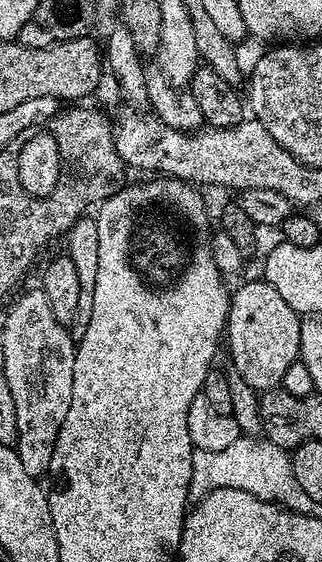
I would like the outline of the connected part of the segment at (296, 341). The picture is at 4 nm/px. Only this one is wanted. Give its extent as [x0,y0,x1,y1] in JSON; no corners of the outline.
[227,282,302,393]

